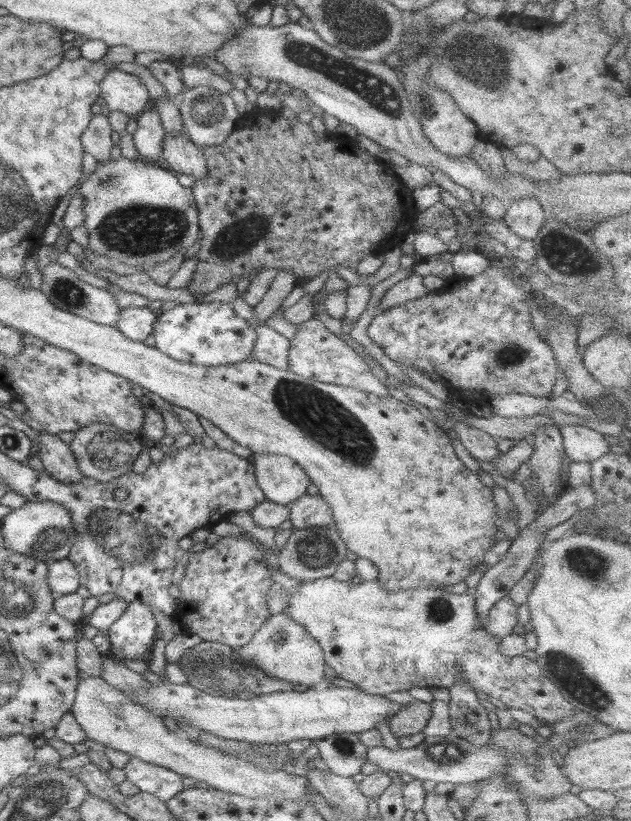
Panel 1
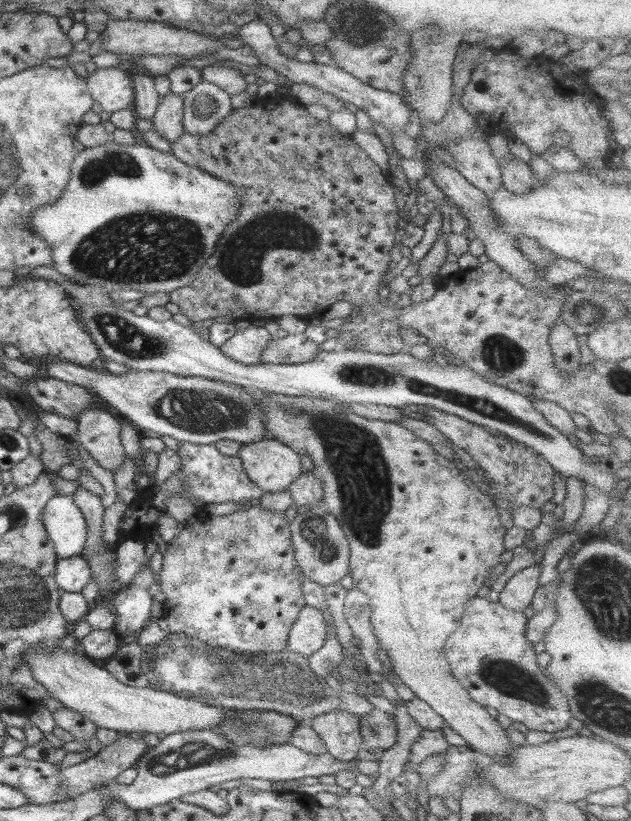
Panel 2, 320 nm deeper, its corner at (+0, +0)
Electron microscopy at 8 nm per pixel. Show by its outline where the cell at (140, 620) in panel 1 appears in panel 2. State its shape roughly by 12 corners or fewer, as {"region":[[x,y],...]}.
{"region":[[130,584],[114,593],[122,637],[152,618],[152,597]]}

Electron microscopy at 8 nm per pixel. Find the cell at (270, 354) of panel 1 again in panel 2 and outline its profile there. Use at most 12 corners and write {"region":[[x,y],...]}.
{"region":[[264,326],[238,329],[219,349],[236,362],[256,365],[274,337]]}

